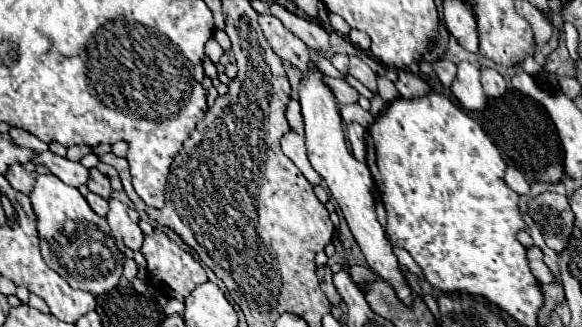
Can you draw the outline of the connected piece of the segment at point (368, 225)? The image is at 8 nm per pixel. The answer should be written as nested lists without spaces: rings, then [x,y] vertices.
[[[310,61],[308,63],[308,71],[306,77],[300,81],[298,85],[300,91],[300,105],[302,105],[302,115],[304,115],[304,131],[306,131],[306,149],[308,149],[308,159],[312,163],[312,167],[322,175],[322,179],[326,181],[332,197],[338,201],[344,219],[356,239],[356,243],[360,245],[368,265],[372,271],[376,271],[384,281],[388,281],[398,297],[410,305],[412,297],[410,297],[410,285],[404,279],[404,273],[396,261],[396,255],[392,253],[392,245],[384,235],[382,225],[376,219],[376,211],[374,211],[374,195],[370,193],[370,187],[374,185],[374,179],[370,175],[370,169],[366,163],[356,161],[348,149],[346,149],[346,137],[344,137],[344,129],[342,129],[342,117],[338,111],[338,101],[332,93],[332,89],[326,85],[324,75],[318,71],[316,63]]]

